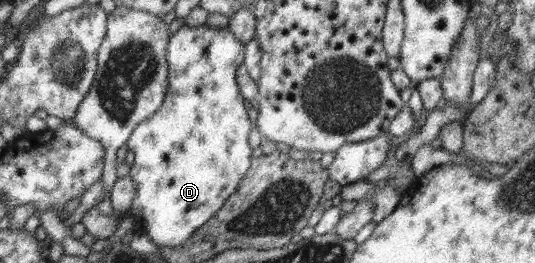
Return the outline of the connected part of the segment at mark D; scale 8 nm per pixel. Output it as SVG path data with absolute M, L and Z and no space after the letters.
M183 25L168 42L168 90L163 106L152 118L140 122L125 144L134 152L135 158L129 175L137 189L130 212L146 222L144 230L158 247L182 246L200 226L212 218L212 214L224 206L250 168L251 158L256 154L248 144L252 122L248 118L236 80L236 71L244 58L245 46L228 29L215 29L207 25L190 28Z

